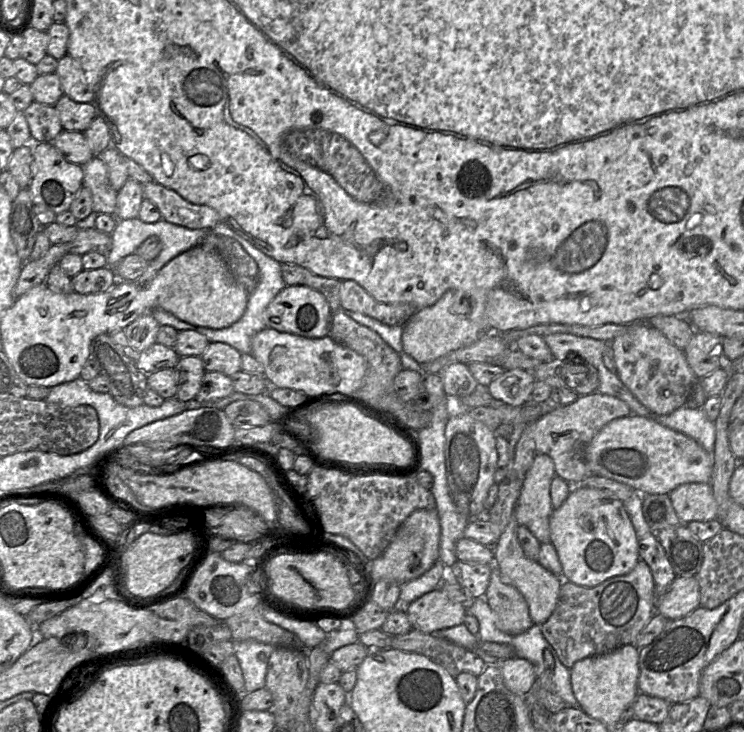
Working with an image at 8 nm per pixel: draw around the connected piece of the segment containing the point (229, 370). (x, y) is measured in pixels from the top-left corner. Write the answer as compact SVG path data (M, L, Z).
M209 342L200 356L205 371L221 372L230 376L241 371L241 353L223 342Z

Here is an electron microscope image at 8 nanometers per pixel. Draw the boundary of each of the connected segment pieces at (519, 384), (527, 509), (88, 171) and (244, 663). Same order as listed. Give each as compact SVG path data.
M505 370L487 386L493 399L519 407L530 401L535 377L531 371Z
M536 453L515 505L517 523L527 527L540 543L550 543L549 520L553 512L550 486L556 475L552 458Z
M94 156L84 165L82 186L88 188L92 194L93 211L97 214L114 215L117 206L117 194L110 184L108 168L103 160Z
M255 640L234 642L234 654L242 669L245 692L264 688L268 661L275 646Z

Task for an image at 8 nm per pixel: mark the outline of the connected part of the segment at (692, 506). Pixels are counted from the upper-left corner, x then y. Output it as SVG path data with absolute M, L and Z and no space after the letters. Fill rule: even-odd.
M685 483L670 492L672 505L684 524L717 519L718 505L710 483Z

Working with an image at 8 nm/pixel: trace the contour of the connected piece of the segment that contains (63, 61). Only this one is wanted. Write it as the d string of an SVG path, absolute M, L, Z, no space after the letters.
M68 54L58 60L55 74L58 76L63 95L78 103L92 103L93 93L82 71Z

